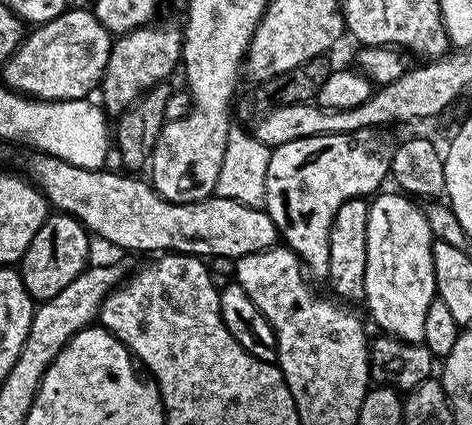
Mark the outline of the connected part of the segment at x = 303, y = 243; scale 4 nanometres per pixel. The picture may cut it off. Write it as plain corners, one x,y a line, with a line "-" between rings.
376,129
360,130
348,134
326,134
288,141
271,148
269,168
266,169
263,210
274,221
277,236
283,246
290,248
300,259
303,270
313,280
327,280
330,269
330,225
334,225
334,213
348,199
358,199
379,192
392,170
393,144
387,143

